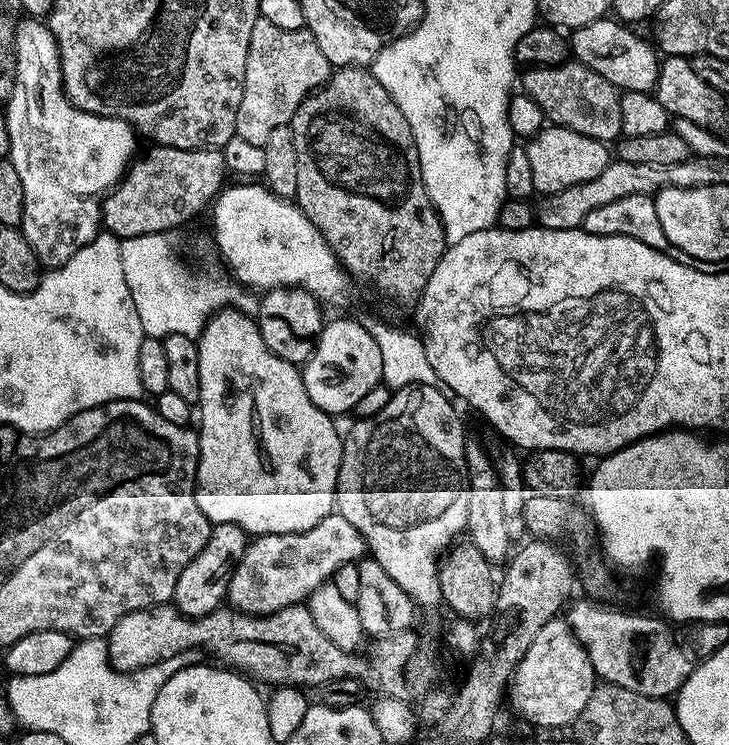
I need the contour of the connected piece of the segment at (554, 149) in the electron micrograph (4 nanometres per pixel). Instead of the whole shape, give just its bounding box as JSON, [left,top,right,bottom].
[525,125,612,196]

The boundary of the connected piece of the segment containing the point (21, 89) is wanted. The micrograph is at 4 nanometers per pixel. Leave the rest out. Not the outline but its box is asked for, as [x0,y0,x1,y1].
[6,18,138,270]

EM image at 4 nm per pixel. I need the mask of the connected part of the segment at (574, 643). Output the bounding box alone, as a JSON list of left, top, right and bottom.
[510,618,598,728]

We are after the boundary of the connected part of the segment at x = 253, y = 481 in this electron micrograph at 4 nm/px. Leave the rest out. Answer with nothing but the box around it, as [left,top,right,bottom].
[196,307,344,537]

